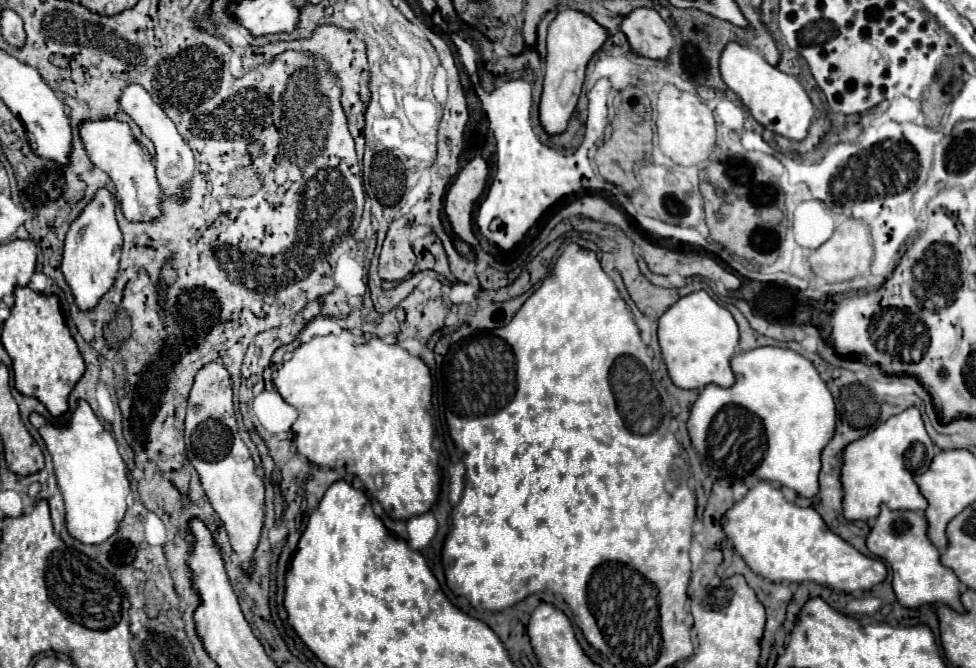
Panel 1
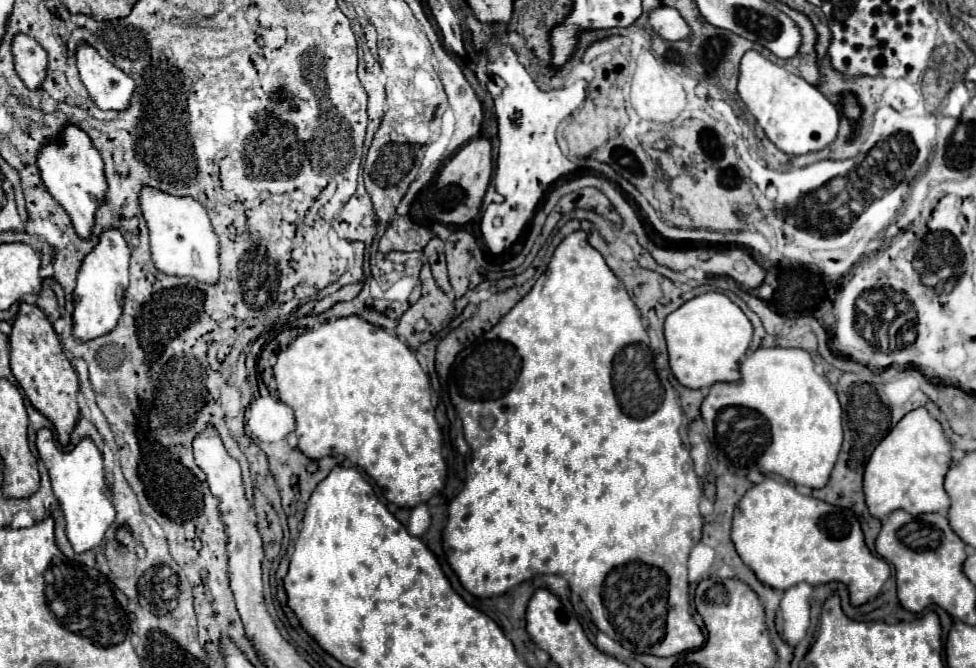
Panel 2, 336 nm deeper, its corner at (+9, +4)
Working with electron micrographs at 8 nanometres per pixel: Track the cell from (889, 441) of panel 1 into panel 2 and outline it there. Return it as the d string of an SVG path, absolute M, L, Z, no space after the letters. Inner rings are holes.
M917 408L899 420L885 440L875 448L867 462L863 490L869 512L875 518L885 518L895 510L909 514L943 512L951 506L943 488L945 474L951 466L951 442L947 440L941 422L937 422L925 408Z

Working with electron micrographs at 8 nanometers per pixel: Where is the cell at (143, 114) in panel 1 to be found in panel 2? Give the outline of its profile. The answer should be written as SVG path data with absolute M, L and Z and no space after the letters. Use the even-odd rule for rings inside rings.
M91 44L77 46L77 68L91 100L101 110L125 110L129 106L135 82L117 66L107 62Z

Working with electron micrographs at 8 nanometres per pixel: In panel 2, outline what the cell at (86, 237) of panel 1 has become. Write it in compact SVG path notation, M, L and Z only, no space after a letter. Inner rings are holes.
M107 230L101 234L101 240L95 246L95 250L85 256L77 276L73 312L75 338L79 338L81 342L89 342L103 334L109 334L121 318L127 286L129 286L129 248L119 230Z

